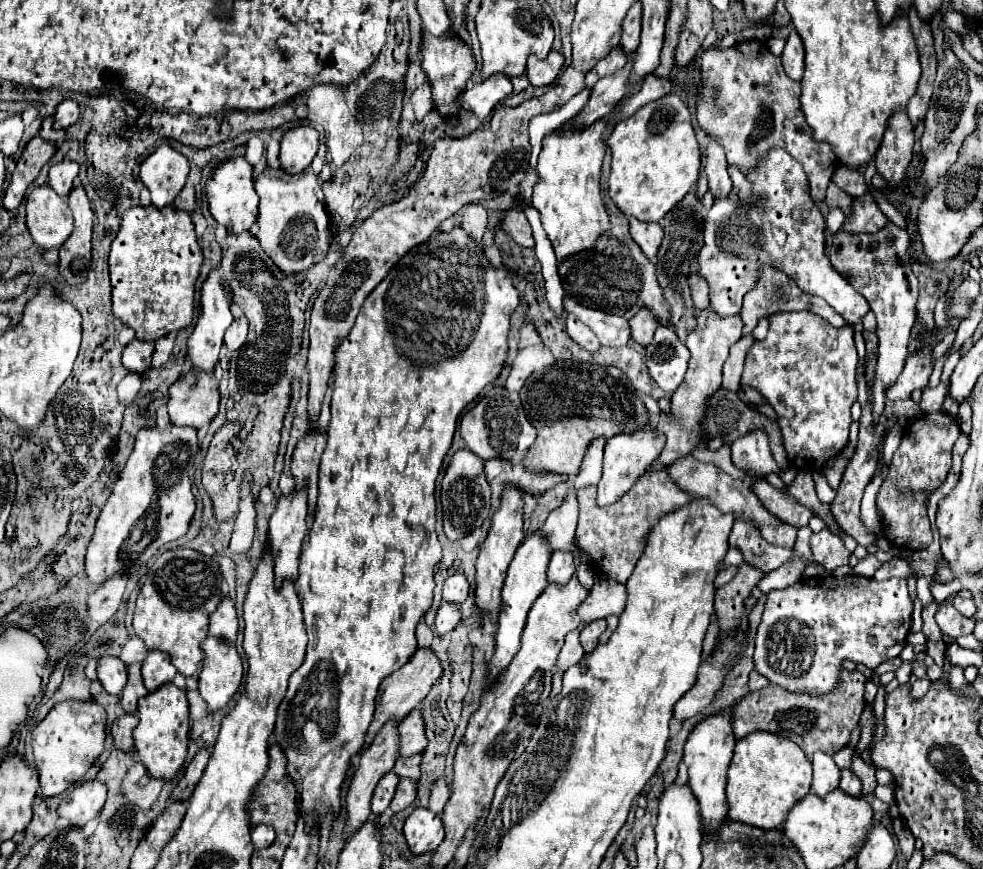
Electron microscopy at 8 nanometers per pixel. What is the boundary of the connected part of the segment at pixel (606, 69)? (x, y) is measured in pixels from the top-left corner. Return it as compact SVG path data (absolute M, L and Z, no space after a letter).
M613 48L611 54L609 54L607 58L603 58L601 62L597 62L595 68L589 70L589 74L587 74L587 78L585 78L585 86L587 86L587 88L595 86L595 82L597 82L599 78L603 78L603 76L611 76L611 74L619 72L625 64L627 64L625 54L619 54L619 50Z

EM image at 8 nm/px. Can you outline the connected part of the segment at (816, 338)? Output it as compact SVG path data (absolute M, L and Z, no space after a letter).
M813 312L771 314L765 340L747 350L741 384L757 390L777 412L783 446L795 468L819 472L847 446L851 406L857 402L855 366L853 328L837 330Z

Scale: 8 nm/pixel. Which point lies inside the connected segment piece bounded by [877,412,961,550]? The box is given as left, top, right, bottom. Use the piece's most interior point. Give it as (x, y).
(921, 463)

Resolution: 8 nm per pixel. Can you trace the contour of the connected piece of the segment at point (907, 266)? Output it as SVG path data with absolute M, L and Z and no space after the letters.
M889 222L883 230L875 234L849 234L840 229L833 236L829 250L831 264L835 270L851 282L851 286L869 302L877 316L877 336L879 354L875 366L875 378L871 384L873 398L873 424L879 422L885 408L885 392L895 384L903 370L907 358L907 344L911 328L915 324L915 304L917 304L917 276L911 270L911 260L907 258L909 234L907 230Z

